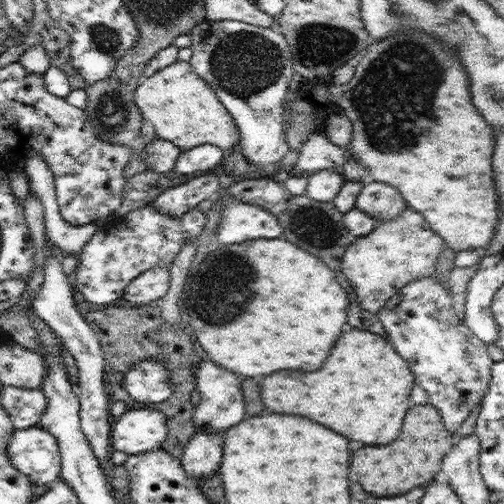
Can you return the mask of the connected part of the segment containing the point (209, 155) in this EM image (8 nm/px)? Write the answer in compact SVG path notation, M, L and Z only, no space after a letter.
M210 143L198 145L181 152L173 170L182 175L189 175L198 170L212 171L213 168L217 168L225 155L226 152L216 145Z

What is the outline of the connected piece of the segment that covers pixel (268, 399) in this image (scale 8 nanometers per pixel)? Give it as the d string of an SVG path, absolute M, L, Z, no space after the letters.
M354 328L350 330L350 336L338 340L338 344L332 348L332 354L328 356L328 360L318 372L308 374L296 370L278 370L276 374L266 376L262 384L262 398L266 408L270 408L272 412L308 416L346 438L360 440L364 444L382 446L398 438L402 420L410 406L412 386L414 386L414 376L408 364L400 358L400 354L382 336Z

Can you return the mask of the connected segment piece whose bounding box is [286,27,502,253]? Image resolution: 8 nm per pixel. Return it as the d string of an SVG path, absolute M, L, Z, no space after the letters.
M412 27L392 31L384 39L369 43L366 56L354 69L352 79L342 85L342 96L338 97L337 103L353 122L350 150L343 150L332 142L321 142L319 136L310 133L310 138L299 150L297 161L286 174L311 175L324 169L341 170L346 160L363 165L370 174L369 180L386 182L398 188L406 204L424 214L430 228L456 253L479 249L483 252L488 247L502 209L492 172L494 134L490 124L472 104L468 71L454 47L444 46L428 31Z

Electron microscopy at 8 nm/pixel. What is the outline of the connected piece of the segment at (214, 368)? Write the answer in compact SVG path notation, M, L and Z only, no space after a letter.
M212 360L202 361L198 366L196 383L196 390L201 399L193 414L196 430L199 432L222 432L224 428L230 428L242 420L242 416L244 416L244 398L242 398L242 390L240 390L242 384L234 372L224 370L222 366L214 364Z

